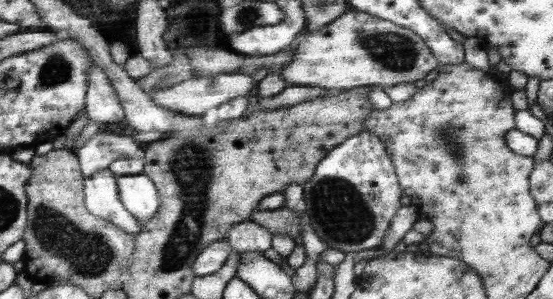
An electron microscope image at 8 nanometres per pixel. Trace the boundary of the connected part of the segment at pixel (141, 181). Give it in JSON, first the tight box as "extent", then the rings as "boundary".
{"extent":[116,172,158,222],"boundary":[[[144,172],[117,176],[116,181],[121,203],[138,222],[148,220],[156,212],[158,195],[153,182]]]}

